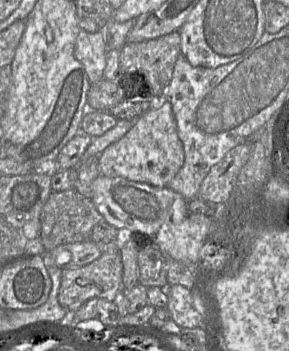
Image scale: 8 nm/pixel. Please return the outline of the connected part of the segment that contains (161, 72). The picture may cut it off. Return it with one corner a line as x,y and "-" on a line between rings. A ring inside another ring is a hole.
174,31
158,38
142,42
126,42
120,49
119,62
119,82
132,82
132,86
137,90
142,90
146,94
135,91
137,96
148,97
148,95
162,96
164,89
169,85
176,61
181,54
181,36
179,31

